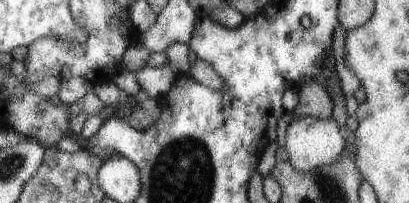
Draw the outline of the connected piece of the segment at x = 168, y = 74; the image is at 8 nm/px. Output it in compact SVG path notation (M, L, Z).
M169 63L161 67L144 67L135 73L140 90L145 98L158 100L165 95L176 80L176 74Z

